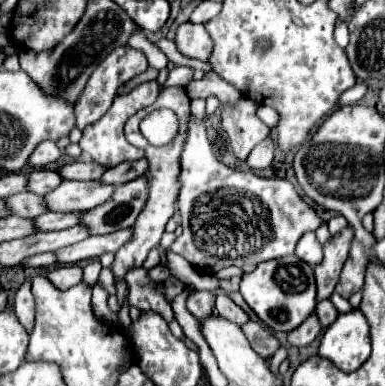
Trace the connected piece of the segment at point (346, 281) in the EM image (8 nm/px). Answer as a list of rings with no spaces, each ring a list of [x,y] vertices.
[[[353,240],[351,250],[349,250],[349,258],[341,270],[341,278],[335,286],[335,292],[341,294],[343,298],[351,298],[357,290],[361,290],[365,264],[367,264],[367,258],[363,254],[363,246],[359,246],[359,242]]]

